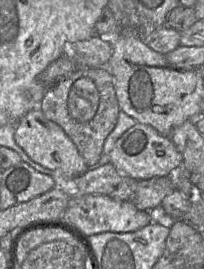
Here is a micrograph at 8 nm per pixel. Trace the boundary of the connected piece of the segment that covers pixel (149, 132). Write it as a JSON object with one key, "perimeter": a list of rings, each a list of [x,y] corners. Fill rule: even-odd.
{"perimeter":[[[137,123],[116,141],[110,152],[109,163],[120,174],[140,181],[155,177],[169,177],[173,170],[183,165],[183,156],[169,136],[160,134],[149,125]]]}

